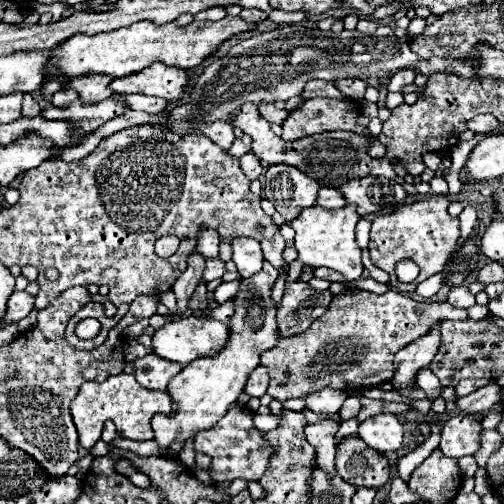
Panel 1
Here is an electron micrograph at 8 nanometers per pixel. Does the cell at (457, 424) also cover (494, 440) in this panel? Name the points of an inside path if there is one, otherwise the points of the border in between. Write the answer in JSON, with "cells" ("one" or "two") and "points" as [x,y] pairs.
{"cells":"two","points":[[474,456],[474,453],[478,450],[479,447],[480,431],[483,431],[483,429]]}

